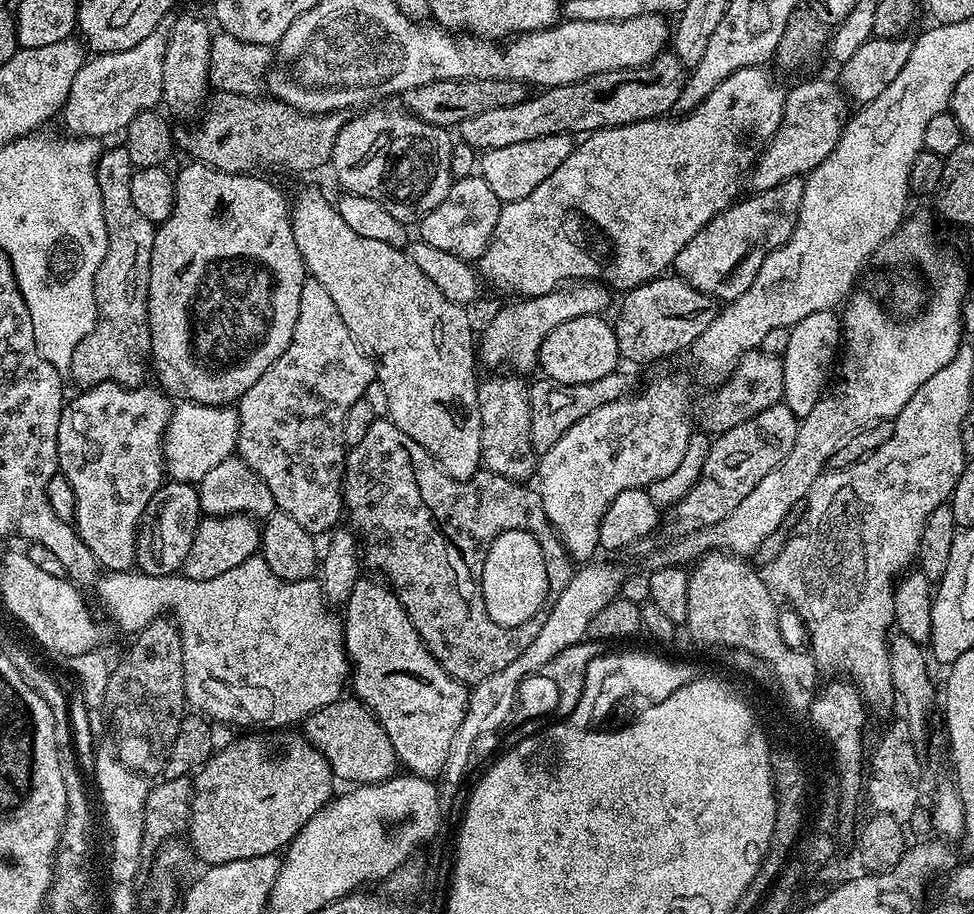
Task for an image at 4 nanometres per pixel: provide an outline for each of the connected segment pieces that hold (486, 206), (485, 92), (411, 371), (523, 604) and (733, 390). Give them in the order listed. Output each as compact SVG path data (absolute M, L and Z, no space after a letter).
M473 174L462 178L461 180L453 179L452 189L446 194L446 198L434 210L430 210L419 221L418 232L419 239L425 240L434 250L446 250L446 254L454 254L458 258L469 262L479 261L480 255L488 248L488 243L492 240L494 226L498 226L498 214L502 207L502 201L496 197L494 190L486 186L486 182L478 174Z
M490 78L489 80L435 80L403 93L403 107L422 122L439 128L455 129L466 118L474 114L486 114L486 110L498 110L498 106L521 104L526 98L523 80Z
M312 188L298 193L296 200L294 196L294 199L291 201L290 211L292 213L294 242L298 242L298 250L304 259L307 275L313 280L322 282L322 287L329 292L334 306L338 306L338 314L342 314L342 322L346 322L346 330L350 330L350 334L355 338L357 344L364 349L365 354L376 365L375 383L380 384L382 390L386 390L388 416L396 423L398 430L410 434L410 438L414 438L414 442L418 442L418 446L425 448L436 459L437 465L443 468L445 472L451 474L455 480L469 480L475 472L481 471L482 468L480 458L478 377L476 378L478 352L474 347L472 320L468 317L469 309L465 305L450 302L450 298L446 298L446 294L442 294L438 290L438 286L434 286L434 282L430 282L430 278L426 278L426 274L422 274L422 270L418 270L418 266L414 266L411 258L405 255L401 249L394 246L386 246L386 242L378 242L374 238L362 238L362 234L354 234L354 230L350 230L350 226L346 226L346 222L342 222L342 214L338 214L335 203L331 199L328 201L322 193L315 192Z
M529 529L504 531L491 544L483 563L483 601L487 614L492 621L507 628L516 628L533 619L548 600L546 558L532 535Z
M759 350L745 351L740 363L727 373L724 385L704 404L700 420L712 434L729 432L734 426L762 414L770 406L783 401L783 362L781 357L768 356Z

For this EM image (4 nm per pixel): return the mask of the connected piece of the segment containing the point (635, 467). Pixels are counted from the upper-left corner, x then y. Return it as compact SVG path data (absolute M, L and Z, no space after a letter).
M660 376L652 380L644 389L633 391L621 400L606 402L598 410L590 410L586 418L578 418L550 450L546 450L538 460L539 507L542 516L556 527L558 535L564 539L564 548L576 562L588 562L598 552L600 543L600 523L614 498L622 490L635 488L647 489L649 484L666 479L682 463L682 454L694 434L694 428L688 421L688 392L676 380Z

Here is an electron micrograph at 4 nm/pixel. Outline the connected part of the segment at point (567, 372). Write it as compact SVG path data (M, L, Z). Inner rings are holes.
M603 315L579 316L554 326L540 347L539 371L544 371L541 373L557 384L598 382L598 378L606 378L606 374L617 371L619 364L616 363L622 360L618 338L615 327L604 319Z

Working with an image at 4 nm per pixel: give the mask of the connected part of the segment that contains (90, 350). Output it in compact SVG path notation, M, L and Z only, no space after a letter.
M122 146L101 151L100 161L96 164L98 190L102 194L102 218L106 222L106 258L102 258L102 266L98 266L98 274L94 278L94 298L96 299L96 325L94 330L82 342L78 342L78 350L72 355L70 376L80 386L93 384L123 384L125 388L138 388L145 383L144 364L149 363L152 355L152 335L148 329L148 287L150 286L150 254L154 254L154 238L157 225L142 218L141 212L134 206L130 194L130 178L133 174L130 154Z

